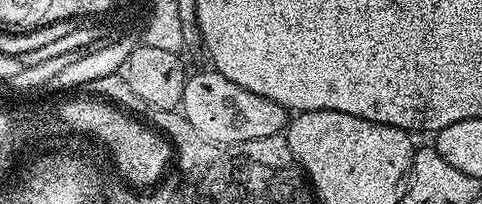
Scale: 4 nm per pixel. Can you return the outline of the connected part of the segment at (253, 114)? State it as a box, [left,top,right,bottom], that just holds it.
[179,72,290,142]

